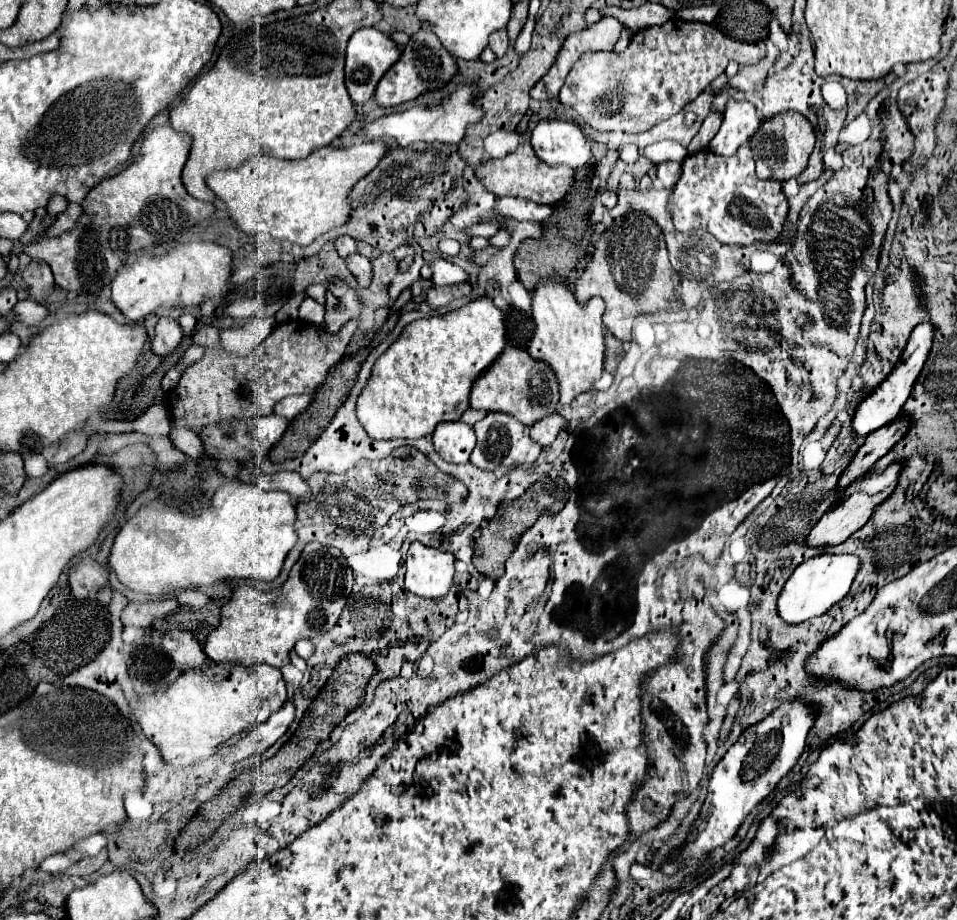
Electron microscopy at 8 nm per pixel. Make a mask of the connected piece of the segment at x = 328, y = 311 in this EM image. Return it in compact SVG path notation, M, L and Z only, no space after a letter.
M345 282L331 284L327 288L327 306L325 306L325 330L327 332L339 332L349 320L359 316L359 302L353 294L353 288L349 288Z

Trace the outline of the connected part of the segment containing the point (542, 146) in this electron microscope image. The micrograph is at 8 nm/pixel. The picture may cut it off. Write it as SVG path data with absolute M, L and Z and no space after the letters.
M541 120L533 128L531 146L535 154L551 166L567 164L581 168L591 160L591 146L581 128L573 122Z

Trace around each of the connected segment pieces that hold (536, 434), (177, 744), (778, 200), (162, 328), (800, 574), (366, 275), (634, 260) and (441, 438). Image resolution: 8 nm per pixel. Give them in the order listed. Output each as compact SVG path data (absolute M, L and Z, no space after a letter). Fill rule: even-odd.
M551 414L551 416L539 420L535 426L531 426L529 428L529 436L531 436L533 442L537 442L541 448L545 448L545 446L549 446L557 438L557 434L561 432L563 426L565 426L563 416Z
M207 662L203 670L181 674L167 690L141 698L139 724L143 734L161 750L171 766L189 766L215 754L217 746L243 730L263 724L287 700L287 688L281 670L267 664L215 664Z
M741 146L735 156L719 156L711 154L711 150L701 150L695 154L689 154L683 160L681 176L673 188L673 200L671 200L671 218L679 232L689 230L707 230L723 244L741 244L751 246L755 242L777 242L783 232L783 224L789 212L787 198L781 190L781 182L777 180L759 180L755 174L755 160L749 146Z
M163 318L157 322L157 328L155 328L155 338L151 342L151 350L159 356L167 356L171 354L179 342L183 338L183 330L179 326L177 320L169 320L169 318Z
M819 554L803 560L795 572L789 576L779 600L777 610L779 616L789 624L799 624L809 618L825 614L833 604L847 596L855 576L859 572L859 558L853 554Z
M355 254L355 256L349 256L345 262L347 262L347 268L351 270L351 274L357 278L359 286L369 286L371 284L373 268L371 268L369 258L363 258L363 256Z
M629 214L621 222L615 220L609 230L605 230L595 244L595 250L587 256L585 270L575 280L575 298L583 304L593 296L605 300L603 324L607 330L621 342L631 340L631 326L639 314L651 314L659 310L667 310L675 304L675 286L679 284L679 276L671 270L667 248L663 242L663 234L659 234L659 226L651 222L651 218L643 218L643 214Z
M461 420L441 422L433 432L433 446L445 462L465 464L475 448L475 432Z

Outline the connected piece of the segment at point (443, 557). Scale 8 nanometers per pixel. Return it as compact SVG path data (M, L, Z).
M413 542L405 560L405 590L421 598L443 598L455 574L455 556L437 548Z

